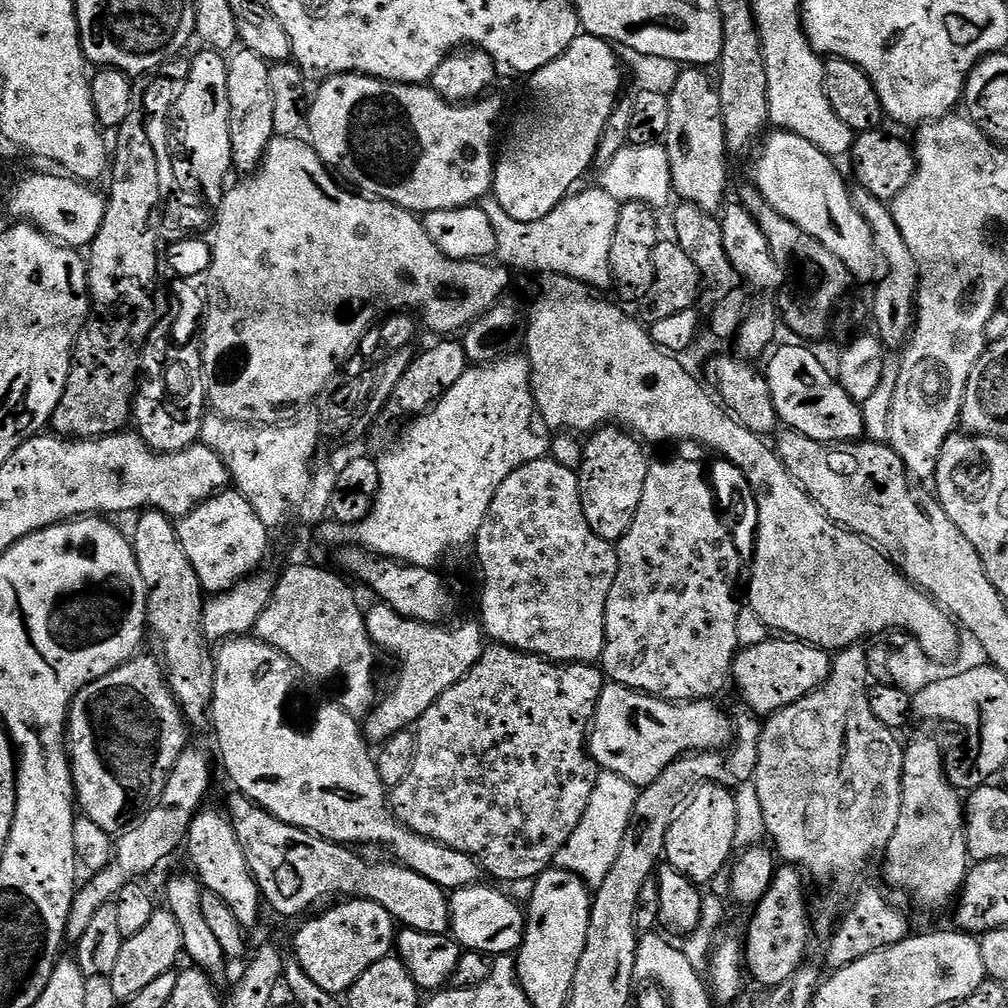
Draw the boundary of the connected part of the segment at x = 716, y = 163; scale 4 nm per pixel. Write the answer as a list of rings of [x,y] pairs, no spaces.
[[[688,66],[683,70],[677,71],[680,72],[676,76],[676,81],[672,84],[672,92],[667,93],[668,101],[670,102],[670,126],[668,127],[668,132],[664,136],[662,141],[665,148],[668,150],[668,175],[670,177],[670,188],[673,193],[676,192],[680,195],[679,199],[686,204],[693,204],[702,209],[703,212],[710,212],[713,214],[719,213],[721,209],[725,207],[726,199],[724,200],[724,195],[728,192],[728,156],[730,157],[730,149],[728,143],[726,142],[726,130],[724,129],[724,123],[722,122],[722,102],[718,98],[716,93],[716,84],[714,83],[713,77],[712,80],[707,76],[707,71],[701,70],[696,66]]]

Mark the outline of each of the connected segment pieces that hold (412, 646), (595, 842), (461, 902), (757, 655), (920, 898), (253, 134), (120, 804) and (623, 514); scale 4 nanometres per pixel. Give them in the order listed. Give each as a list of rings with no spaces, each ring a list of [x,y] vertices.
[[[383,602],[373,605],[372,609],[367,609],[364,618],[368,637],[381,653],[389,652],[400,663],[400,673],[396,676],[392,693],[373,707],[362,724],[365,737],[373,745],[379,746],[394,734],[411,729],[422,718],[422,714],[434,706],[437,698],[446,694],[450,686],[454,686],[474,667],[484,652],[486,637],[481,625],[476,622],[457,623],[453,632],[447,632],[447,627],[400,616]]]
[[[601,771],[590,793],[590,802],[586,802],[586,814],[582,814],[582,822],[578,822],[566,846],[558,850],[555,867],[573,872],[589,886],[601,884],[606,874],[610,874],[610,866],[614,866],[614,858],[618,858],[618,850],[622,850],[622,838],[626,838],[626,826],[630,826],[630,814],[634,814],[639,797],[636,785],[626,782],[622,774]]]
[[[487,883],[472,884],[468,888],[460,888],[451,893],[448,905],[452,915],[451,935],[454,937],[461,949],[470,952],[481,952],[483,956],[506,956],[515,954],[520,950],[520,943],[524,941],[524,922],[526,912],[523,907],[520,908],[504,892],[499,892],[496,888],[487,888]]]
[[[769,638],[766,642],[758,642],[758,646],[737,651],[731,679],[744,699],[743,707],[757,717],[767,718],[822,687],[831,669],[832,656],[825,649],[815,648],[802,640]]]
[[[916,736],[904,748],[904,765],[902,766],[902,814],[898,814],[898,826],[894,829],[894,838],[890,838],[884,872],[888,875],[888,880],[896,888],[901,888],[906,895],[912,896],[912,900],[920,908],[944,908],[948,903],[953,903],[954,897],[964,887],[964,880],[968,877],[970,861],[968,858],[968,847],[966,846],[966,834],[964,833],[964,806],[965,801],[961,793],[948,780],[948,773],[944,770],[946,752],[940,749],[940,744],[932,736]]]
[[[236,50],[227,57],[228,73],[226,86],[230,90],[230,146],[232,147],[232,167],[240,174],[251,174],[260,166],[269,142],[276,136],[274,130],[274,102],[270,98],[270,65],[258,54],[247,50]]]
[[[137,654],[122,666],[118,666],[110,674],[90,682],[73,698],[72,706],[68,709],[68,730],[66,733],[68,759],[72,762],[72,777],[76,787],[78,808],[85,817],[88,817],[90,822],[97,823],[102,830],[109,834],[119,834],[125,831],[129,826],[135,824],[149,808],[153,808],[156,805],[157,798],[160,797],[162,790],[166,786],[166,778],[170,778],[170,770],[174,770],[174,762],[178,762],[180,757],[176,752],[176,740],[181,740],[185,745],[190,740],[190,734],[188,733],[190,731],[189,725],[185,721],[184,713],[180,711],[179,702],[172,698],[172,691],[168,688],[163,663],[155,655],[152,655],[153,657],[144,655]]]
[[[616,426],[598,428],[587,437],[582,466],[578,469],[582,514],[586,514],[586,522],[590,522],[590,530],[598,538],[619,542],[630,530],[634,514],[638,514],[650,463],[649,457],[644,457],[643,447],[637,437]]]

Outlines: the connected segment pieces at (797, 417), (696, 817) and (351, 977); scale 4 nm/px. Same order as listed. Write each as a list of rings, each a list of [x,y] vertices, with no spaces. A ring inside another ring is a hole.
[[[784,344],[780,349],[777,347],[767,357],[768,385],[781,421],[791,431],[800,432],[806,438],[823,444],[859,441],[864,436],[861,405],[852,400],[831,371],[828,373],[824,369],[823,362],[808,349],[811,347],[796,344]]]
[[[704,784],[688,801],[685,812],[676,819],[674,826],[670,826],[670,834],[666,834],[664,855],[667,863],[674,870],[681,872],[687,880],[691,880],[693,884],[697,886],[711,885],[712,881],[729,867],[730,861],[737,851],[737,830],[738,806],[735,791],[723,788],[721,784]]]
[[[355,898],[345,899],[337,908],[316,916],[313,920],[305,919],[300,933],[296,936],[295,960],[300,963],[300,968],[322,990],[333,994],[347,993],[349,988],[382,958],[386,958],[393,951],[398,925],[392,915],[382,906],[369,900]]]

